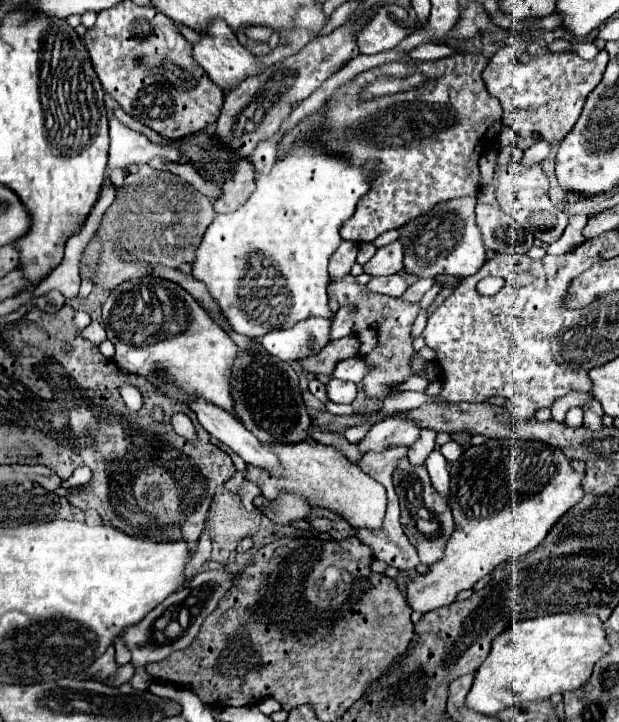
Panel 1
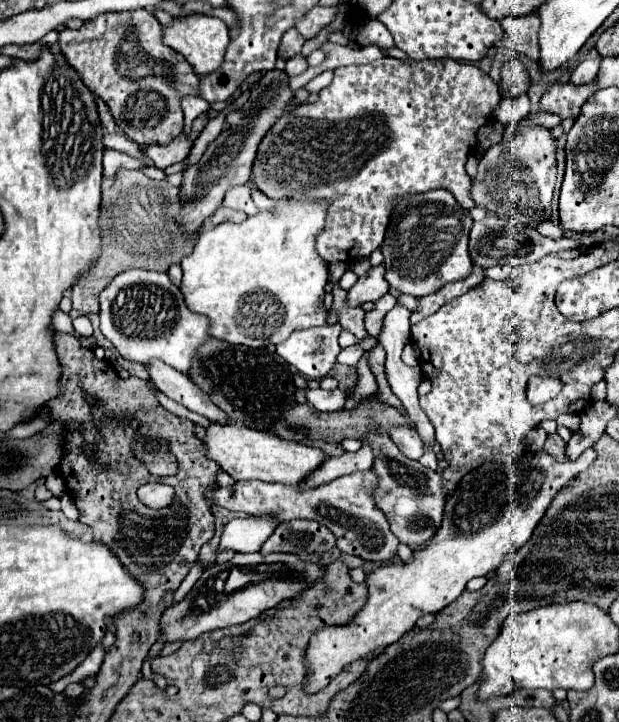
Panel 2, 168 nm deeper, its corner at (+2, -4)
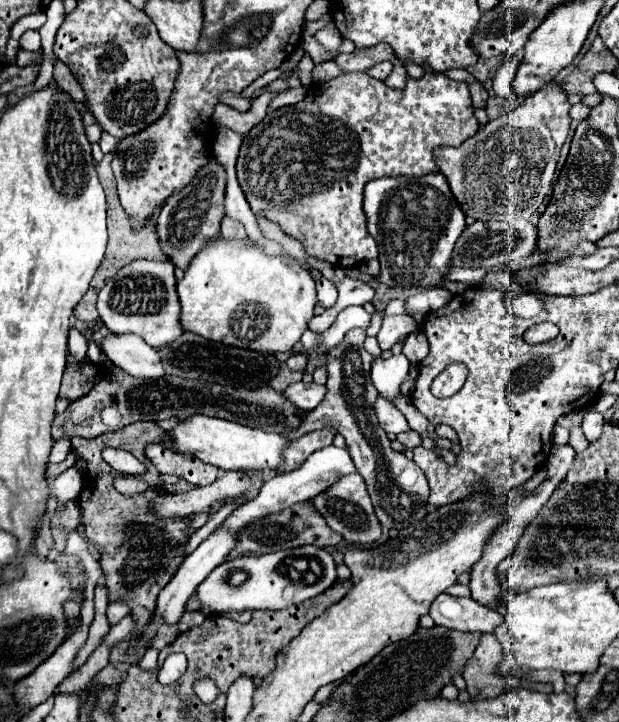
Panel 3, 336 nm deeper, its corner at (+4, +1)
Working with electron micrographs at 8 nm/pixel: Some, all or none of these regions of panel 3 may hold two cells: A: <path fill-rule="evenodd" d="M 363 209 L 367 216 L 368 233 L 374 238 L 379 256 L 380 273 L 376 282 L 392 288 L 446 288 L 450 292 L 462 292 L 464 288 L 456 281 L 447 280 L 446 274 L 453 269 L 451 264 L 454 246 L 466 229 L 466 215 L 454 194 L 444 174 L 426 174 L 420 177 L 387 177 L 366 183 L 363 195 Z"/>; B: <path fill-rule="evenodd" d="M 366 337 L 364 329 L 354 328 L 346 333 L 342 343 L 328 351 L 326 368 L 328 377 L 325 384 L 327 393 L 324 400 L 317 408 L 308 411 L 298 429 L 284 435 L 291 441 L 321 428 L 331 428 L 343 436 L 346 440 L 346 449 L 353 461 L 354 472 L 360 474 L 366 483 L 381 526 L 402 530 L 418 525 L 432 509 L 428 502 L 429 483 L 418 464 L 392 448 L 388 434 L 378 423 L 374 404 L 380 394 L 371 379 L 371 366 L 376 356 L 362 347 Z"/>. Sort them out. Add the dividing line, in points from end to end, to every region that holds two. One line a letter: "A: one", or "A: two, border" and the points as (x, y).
A: one
B: one

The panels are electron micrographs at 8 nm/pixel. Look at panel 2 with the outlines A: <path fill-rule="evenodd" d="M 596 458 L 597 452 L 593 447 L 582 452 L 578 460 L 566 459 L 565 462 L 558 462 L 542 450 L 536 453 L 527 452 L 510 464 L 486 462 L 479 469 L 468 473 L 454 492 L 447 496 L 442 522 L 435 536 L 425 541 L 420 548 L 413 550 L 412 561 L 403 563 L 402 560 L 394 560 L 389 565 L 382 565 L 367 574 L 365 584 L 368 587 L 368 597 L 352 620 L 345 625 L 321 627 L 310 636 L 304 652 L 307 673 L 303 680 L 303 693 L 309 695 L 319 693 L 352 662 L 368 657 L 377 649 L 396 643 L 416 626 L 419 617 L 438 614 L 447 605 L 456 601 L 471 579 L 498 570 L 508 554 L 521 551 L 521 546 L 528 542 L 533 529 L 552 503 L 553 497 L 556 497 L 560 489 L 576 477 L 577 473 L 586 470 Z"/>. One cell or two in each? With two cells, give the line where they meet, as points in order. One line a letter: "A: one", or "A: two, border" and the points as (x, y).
A: one

